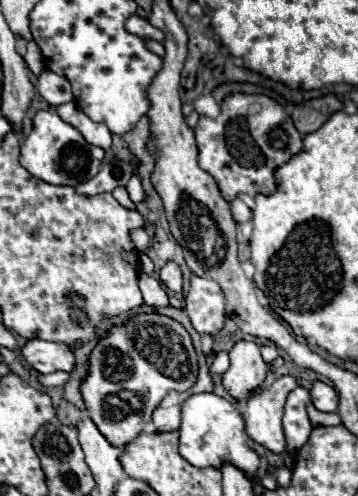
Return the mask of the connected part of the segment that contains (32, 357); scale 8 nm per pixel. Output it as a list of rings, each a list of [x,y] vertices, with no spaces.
[[[29,340],[21,352],[19,352],[27,364],[31,364],[37,372],[49,374],[55,370],[71,372],[77,366],[75,354],[69,346],[57,344],[57,342],[47,342],[47,340]]]

